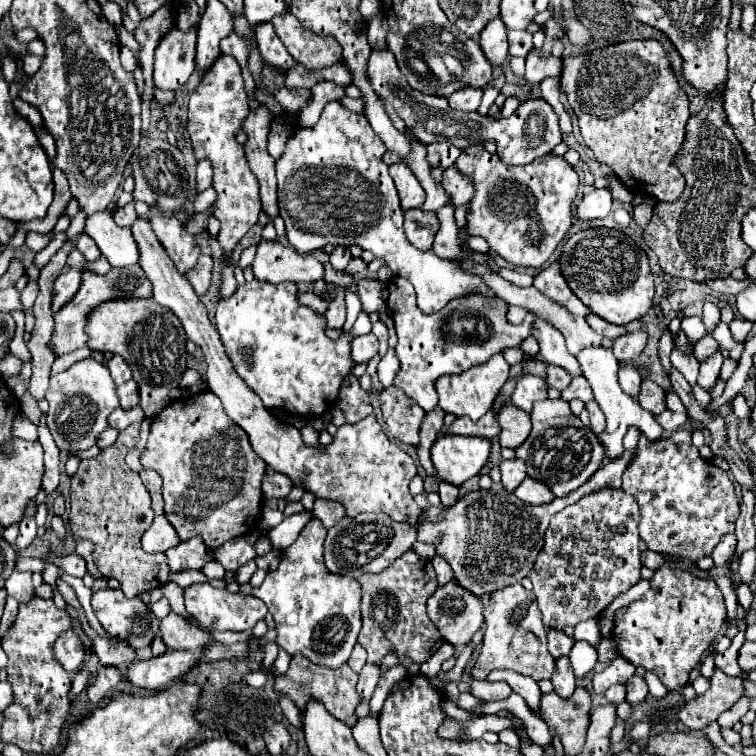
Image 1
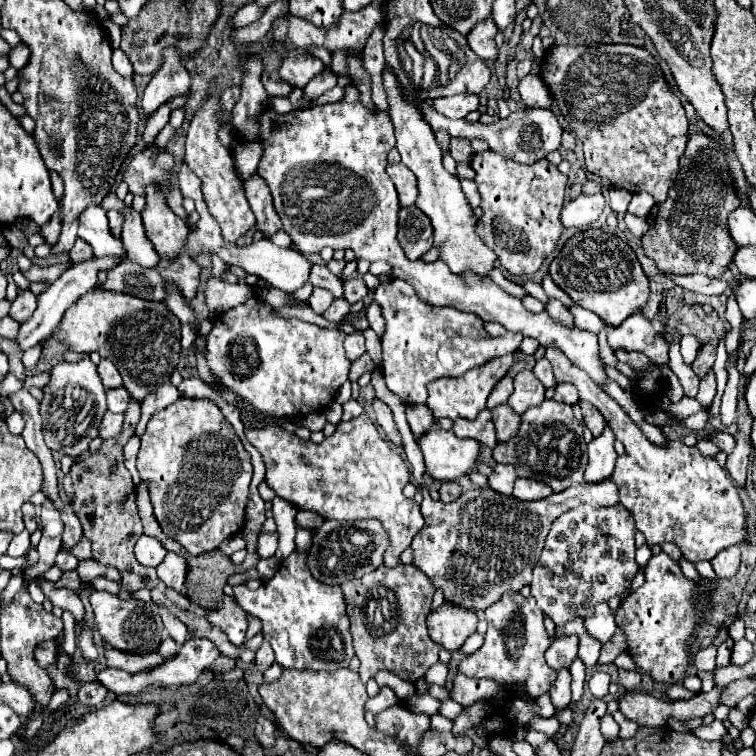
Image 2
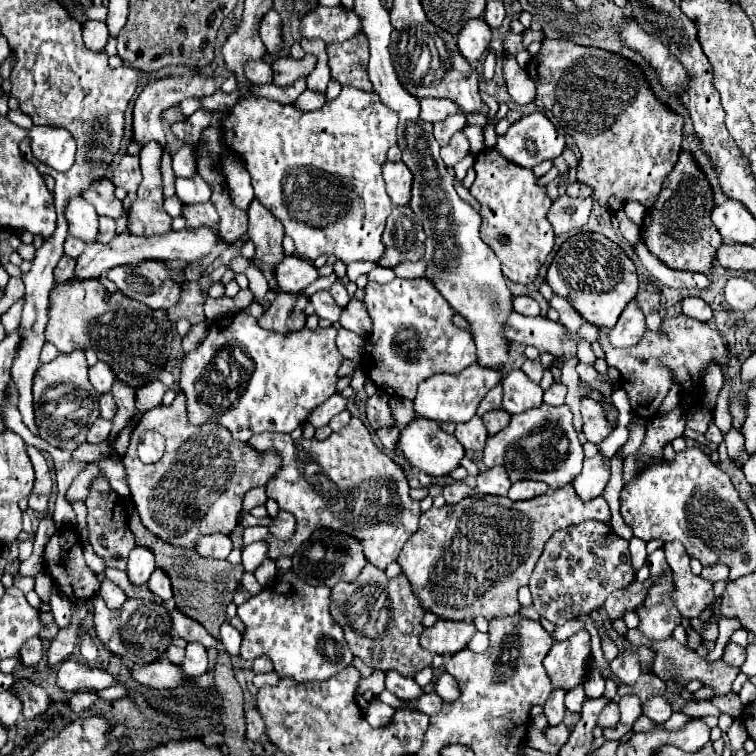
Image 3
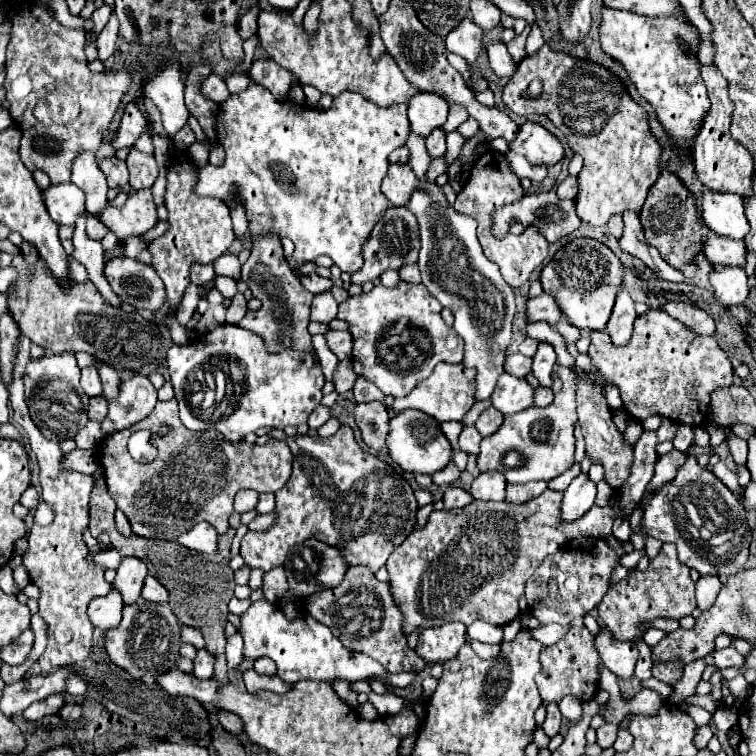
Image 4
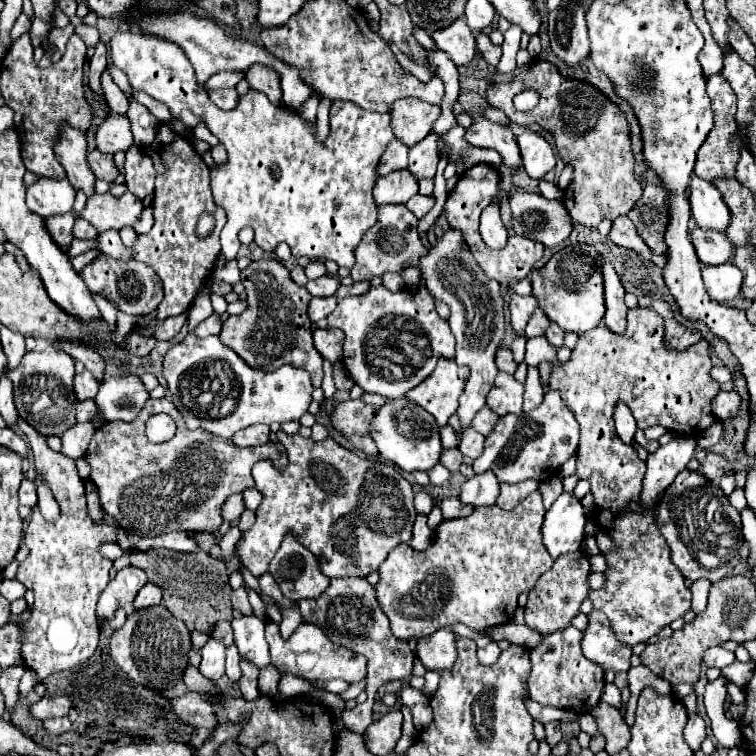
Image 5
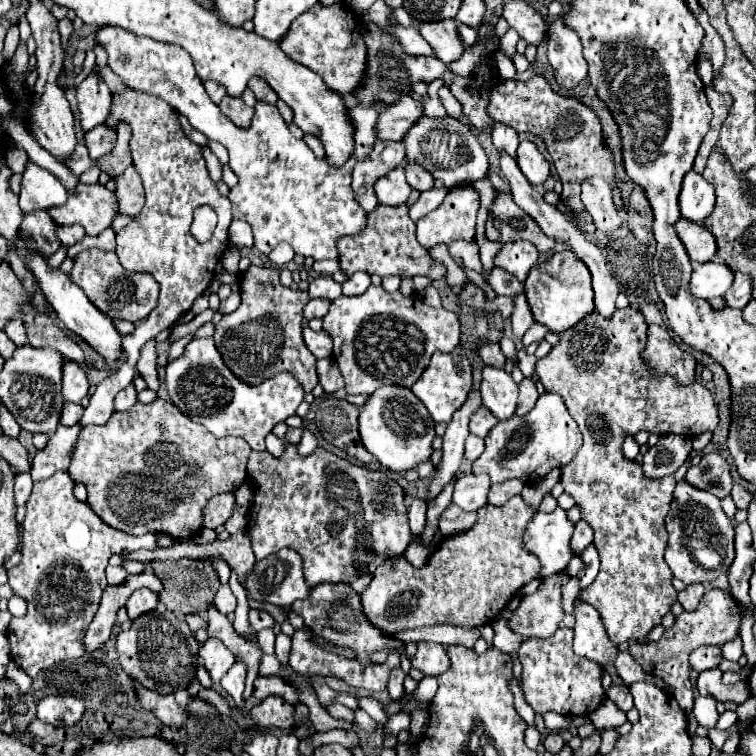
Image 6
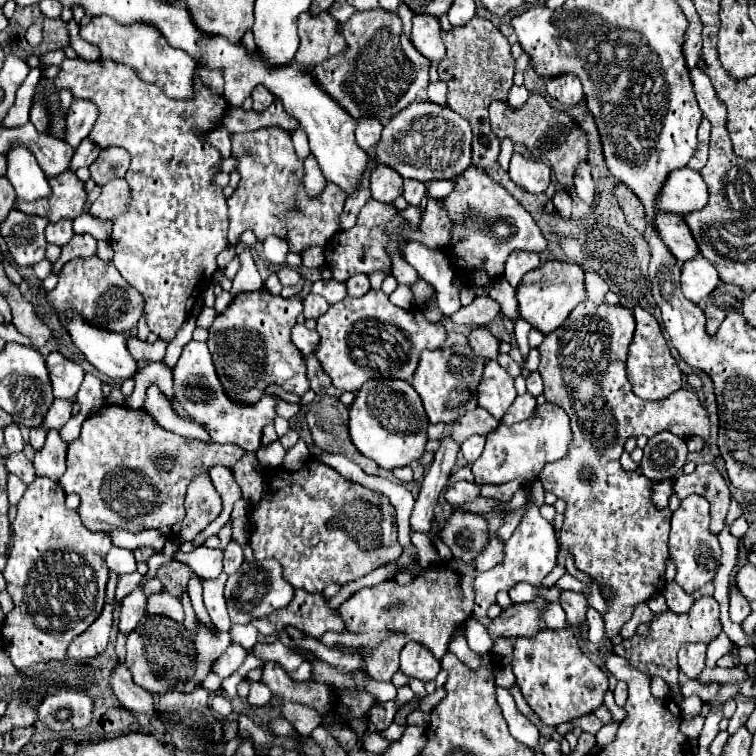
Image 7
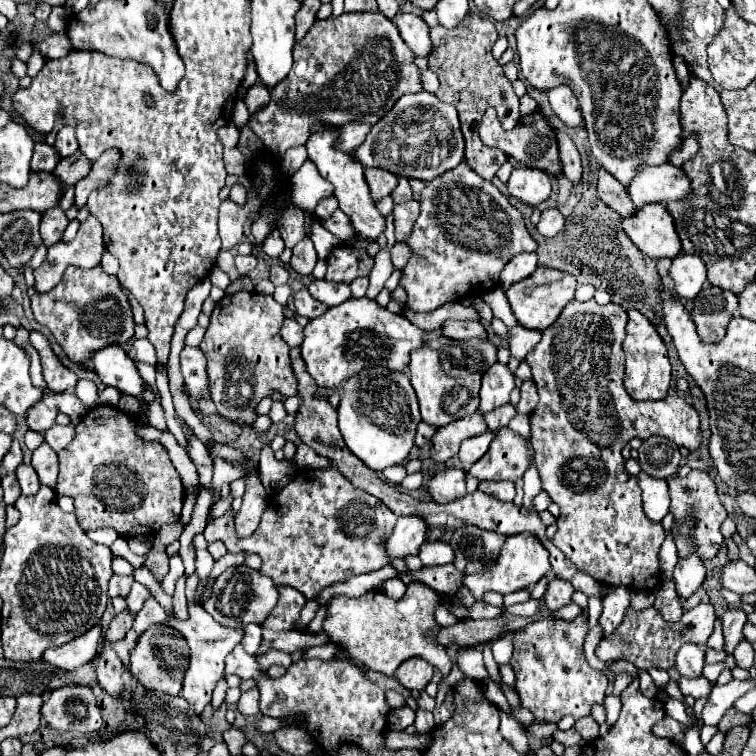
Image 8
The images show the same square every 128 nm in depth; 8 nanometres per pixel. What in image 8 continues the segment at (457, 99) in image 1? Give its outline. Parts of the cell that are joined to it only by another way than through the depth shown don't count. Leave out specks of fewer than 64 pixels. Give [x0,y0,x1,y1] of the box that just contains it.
[336,122,370,152]

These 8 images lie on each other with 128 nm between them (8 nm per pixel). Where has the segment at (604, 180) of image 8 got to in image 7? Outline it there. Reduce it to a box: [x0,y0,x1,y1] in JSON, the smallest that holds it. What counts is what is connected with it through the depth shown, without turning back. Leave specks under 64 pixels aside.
[614,184,646,234]

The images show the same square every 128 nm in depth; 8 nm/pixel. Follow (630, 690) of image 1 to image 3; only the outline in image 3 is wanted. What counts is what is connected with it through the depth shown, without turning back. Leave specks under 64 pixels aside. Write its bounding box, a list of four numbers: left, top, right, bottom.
[610,650,640,684]

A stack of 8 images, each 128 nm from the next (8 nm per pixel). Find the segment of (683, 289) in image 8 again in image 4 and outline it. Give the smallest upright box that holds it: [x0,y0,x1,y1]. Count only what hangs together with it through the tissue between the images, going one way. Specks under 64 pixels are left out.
[710,268,748,306]

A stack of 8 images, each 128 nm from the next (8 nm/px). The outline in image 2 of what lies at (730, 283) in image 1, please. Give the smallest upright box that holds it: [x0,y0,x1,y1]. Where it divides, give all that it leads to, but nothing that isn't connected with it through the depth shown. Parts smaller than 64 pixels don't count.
[668,274,726,294]

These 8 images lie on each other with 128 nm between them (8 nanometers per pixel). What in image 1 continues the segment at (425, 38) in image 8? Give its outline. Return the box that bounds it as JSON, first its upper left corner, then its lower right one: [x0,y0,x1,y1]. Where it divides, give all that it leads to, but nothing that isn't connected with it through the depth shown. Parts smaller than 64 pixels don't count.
[480,18,508,66]

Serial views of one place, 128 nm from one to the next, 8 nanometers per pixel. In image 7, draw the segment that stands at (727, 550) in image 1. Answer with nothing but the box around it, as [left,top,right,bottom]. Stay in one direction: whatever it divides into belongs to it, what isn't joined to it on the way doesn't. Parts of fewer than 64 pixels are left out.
[662,580,694,614]

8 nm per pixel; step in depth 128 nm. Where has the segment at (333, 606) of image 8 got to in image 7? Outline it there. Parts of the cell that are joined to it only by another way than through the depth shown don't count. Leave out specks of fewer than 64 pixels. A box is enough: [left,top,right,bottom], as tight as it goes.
[340,514,504,682]

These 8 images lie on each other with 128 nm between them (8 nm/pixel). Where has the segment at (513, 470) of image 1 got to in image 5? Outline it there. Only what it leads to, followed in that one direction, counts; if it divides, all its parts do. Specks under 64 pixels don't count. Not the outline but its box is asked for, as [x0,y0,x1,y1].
[460,472,500,508]

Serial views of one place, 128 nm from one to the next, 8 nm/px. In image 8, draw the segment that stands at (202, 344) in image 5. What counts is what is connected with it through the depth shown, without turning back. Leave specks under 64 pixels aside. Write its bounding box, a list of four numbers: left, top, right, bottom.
[180,346,208,398]

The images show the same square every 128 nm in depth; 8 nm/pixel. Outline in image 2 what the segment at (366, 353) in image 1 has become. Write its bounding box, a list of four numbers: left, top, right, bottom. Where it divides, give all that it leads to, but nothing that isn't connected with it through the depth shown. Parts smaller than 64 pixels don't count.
[344,332,366,360]

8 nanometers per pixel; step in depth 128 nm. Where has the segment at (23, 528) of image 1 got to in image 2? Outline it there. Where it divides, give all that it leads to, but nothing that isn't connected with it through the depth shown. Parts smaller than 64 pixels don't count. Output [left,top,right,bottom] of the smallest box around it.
[6,530,30,558]

